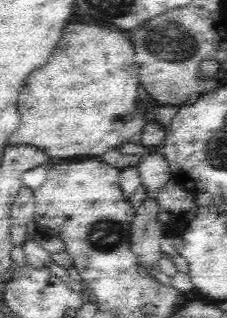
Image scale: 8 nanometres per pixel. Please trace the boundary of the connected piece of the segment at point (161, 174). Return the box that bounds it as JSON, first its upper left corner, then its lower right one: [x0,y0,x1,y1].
[139,148,172,198]

